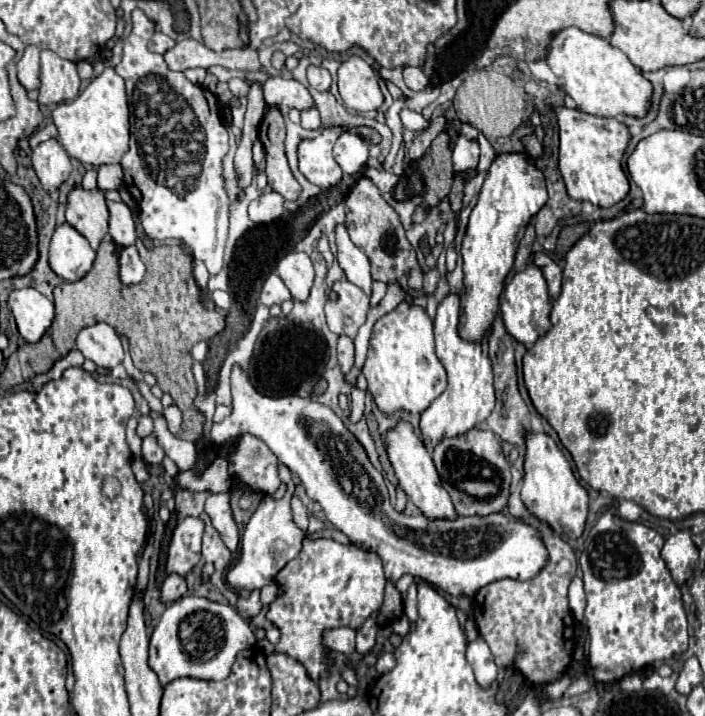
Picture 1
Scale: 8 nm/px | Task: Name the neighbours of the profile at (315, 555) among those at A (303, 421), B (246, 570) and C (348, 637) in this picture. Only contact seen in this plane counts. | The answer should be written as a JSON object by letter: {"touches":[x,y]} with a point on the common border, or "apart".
{"A":{"touches":[376,553]},"B":{"touches":[300,550]},"C":{"touches":[333,628]}}

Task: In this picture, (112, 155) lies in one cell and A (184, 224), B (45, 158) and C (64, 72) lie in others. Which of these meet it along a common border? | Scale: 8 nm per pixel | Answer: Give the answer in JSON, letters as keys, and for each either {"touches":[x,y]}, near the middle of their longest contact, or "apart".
{"A":{"touches":[129,111]},"B":{"touches":[66,151]},"C":{"touches":[69,100]}}

